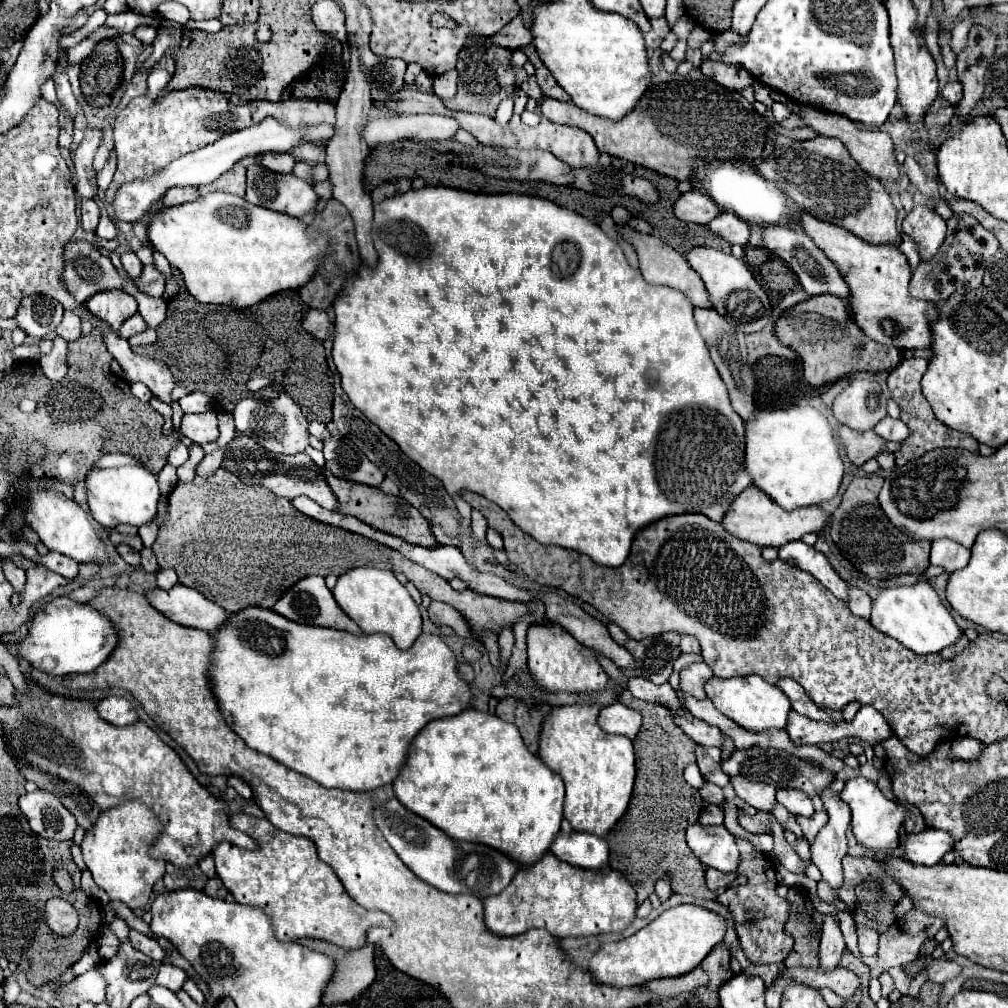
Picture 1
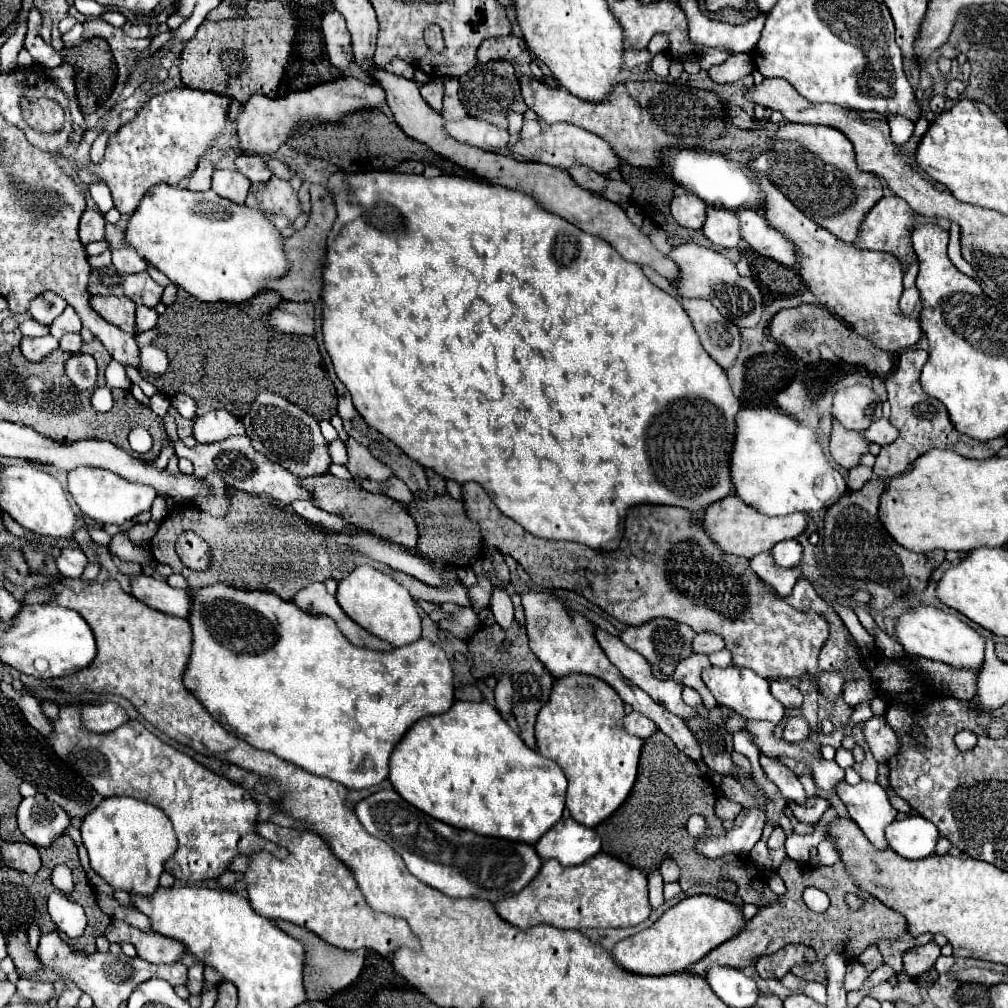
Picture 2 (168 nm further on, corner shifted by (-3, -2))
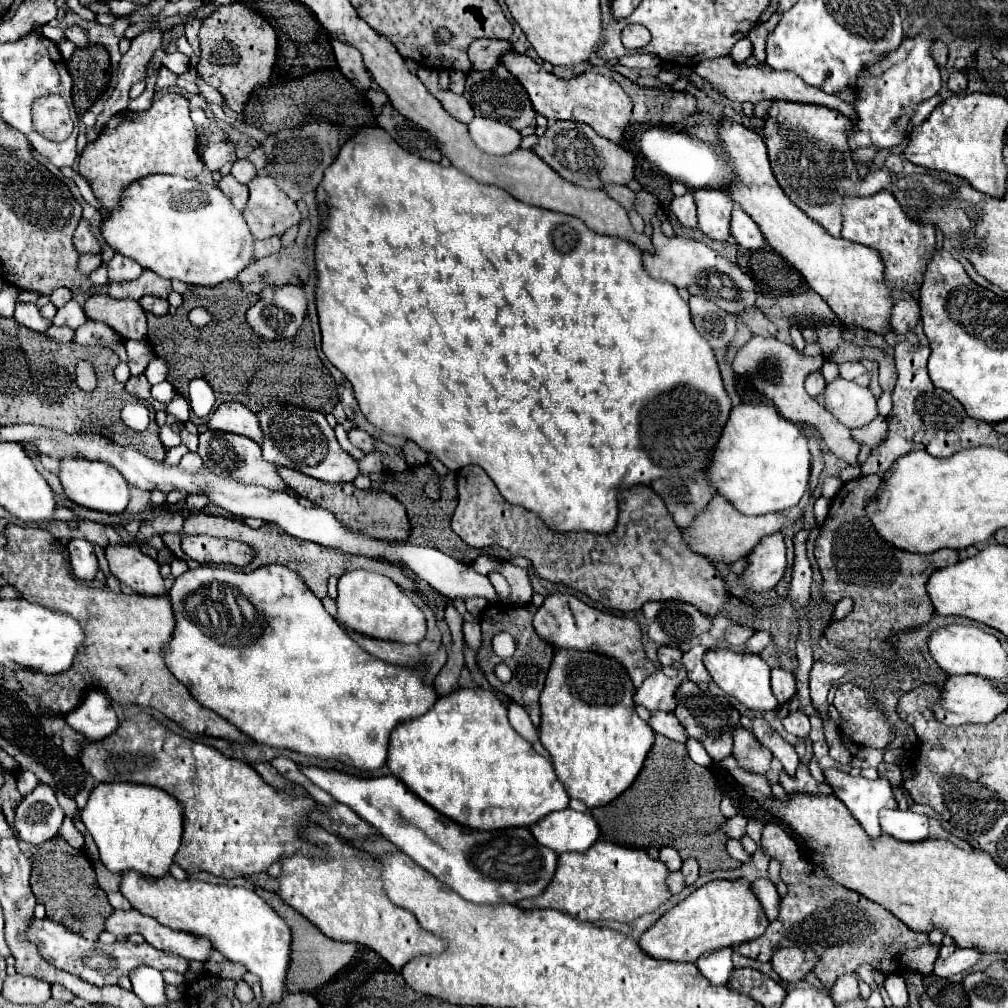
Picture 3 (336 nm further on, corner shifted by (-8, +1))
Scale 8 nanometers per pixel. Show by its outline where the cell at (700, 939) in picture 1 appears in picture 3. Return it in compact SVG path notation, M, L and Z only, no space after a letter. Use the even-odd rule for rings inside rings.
M712 880L694 890L686 900L666 912L650 930L646 930L638 944L640 948L656 956L658 960L672 962L696 962L700 954L718 948L734 948L742 942L754 940L764 934L768 918L760 906L760 900L752 892L752 882L738 880Z

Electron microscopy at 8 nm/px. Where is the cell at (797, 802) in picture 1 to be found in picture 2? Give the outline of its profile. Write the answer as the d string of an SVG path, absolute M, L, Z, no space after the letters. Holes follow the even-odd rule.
M761 755L761 767L765 769L767 777L777 785L777 789L781 791L781 795L787 803L789 801L793 801L797 805L807 803L807 795L805 795L801 781L795 777L795 773L791 769L787 769L783 763L779 763L779 759L771 759L771 757Z

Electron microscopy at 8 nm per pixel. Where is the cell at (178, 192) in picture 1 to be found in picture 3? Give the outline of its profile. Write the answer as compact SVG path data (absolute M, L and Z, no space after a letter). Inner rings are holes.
M228 140L210 142L210 144L206 146L206 150L204 150L202 160L204 160L206 168L214 172L214 170L220 170L226 162L232 160L232 152L236 152L236 150L234 150L234 144L228 142Z

